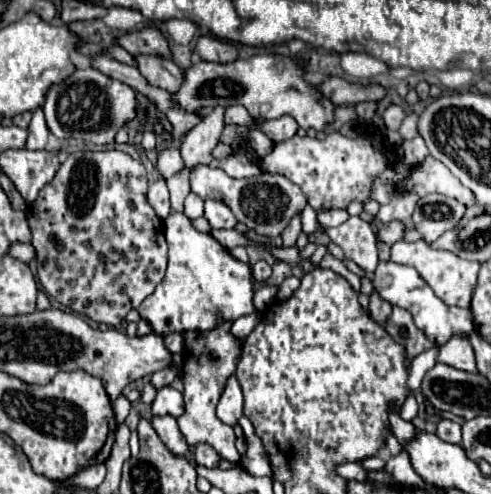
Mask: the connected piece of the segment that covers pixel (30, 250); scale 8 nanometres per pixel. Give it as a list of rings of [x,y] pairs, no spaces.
[[[14,243],[12,247],[10,247],[10,255],[12,257],[16,257],[18,261],[22,261],[22,263],[30,263],[32,259],[34,259],[34,247],[32,245],[22,245],[22,243]]]

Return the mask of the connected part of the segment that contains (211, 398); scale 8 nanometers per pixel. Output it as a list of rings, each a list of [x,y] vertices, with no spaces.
[[[222,321],[210,331],[182,331],[184,339],[184,363],[182,363],[182,383],[184,383],[184,413],[178,417],[178,425],[182,435],[186,437],[188,445],[210,443],[220,459],[240,465],[242,455],[234,447],[234,431],[230,425],[224,425],[216,417],[216,403],[226,387],[226,381],[236,371],[240,355],[242,355],[242,341],[230,333],[232,321]]]

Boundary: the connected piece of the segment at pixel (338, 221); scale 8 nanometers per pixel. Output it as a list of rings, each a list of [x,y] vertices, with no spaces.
[[[334,209],[334,211],[328,211],[328,213],[324,213],[324,215],[318,215],[318,221],[320,221],[324,227],[342,225],[346,219],[348,219],[348,213],[346,213],[344,209]]]

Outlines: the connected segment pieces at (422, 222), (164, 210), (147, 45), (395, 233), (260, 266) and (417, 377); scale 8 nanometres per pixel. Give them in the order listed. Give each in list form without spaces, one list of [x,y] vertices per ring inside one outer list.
[[[428,195],[418,199],[412,223],[422,233],[424,241],[436,241],[444,231],[454,229],[462,219],[466,207],[446,195]]]
[[[160,177],[158,181],[148,185],[148,203],[152,205],[152,209],[156,211],[156,215],[160,219],[166,219],[166,215],[170,213],[170,203],[168,203],[168,187],[166,181]]]
[[[154,27],[126,33],[118,39],[118,45],[124,47],[132,55],[142,53],[142,55],[158,55],[158,57],[166,57],[166,59],[172,57],[166,37]]]
[[[392,221],[386,225],[378,227],[378,241],[392,245],[394,241],[400,241],[404,237],[404,223],[402,221]]]
[[[256,261],[256,263],[252,265],[252,277],[254,277],[258,283],[264,283],[270,275],[272,275],[272,267],[270,267],[266,261]]]
[[[430,349],[426,353],[420,353],[418,357],[412,359],[412,367],[410,367],[410,377],[408,377],[408,385],[410,385],[410,391],[418,389],[420,387],[420,381],[424,379],[424,375],[436,365],[436,355],[438,351],[436,349]]]

